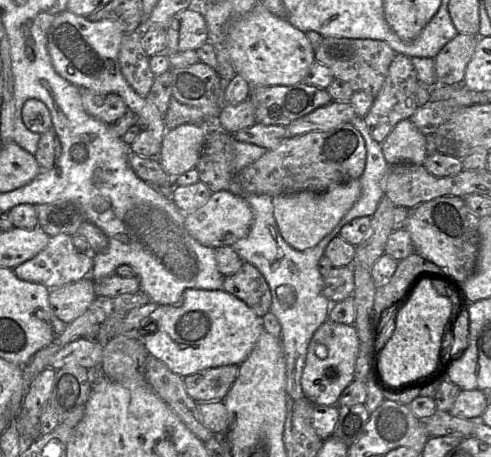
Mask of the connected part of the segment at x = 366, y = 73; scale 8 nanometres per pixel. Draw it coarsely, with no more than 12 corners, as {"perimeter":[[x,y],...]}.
{"perimeter":[[326,37],[315,59],[375,98],[396,54],[380,40]]}

